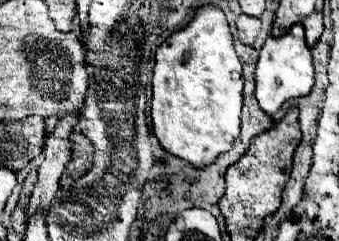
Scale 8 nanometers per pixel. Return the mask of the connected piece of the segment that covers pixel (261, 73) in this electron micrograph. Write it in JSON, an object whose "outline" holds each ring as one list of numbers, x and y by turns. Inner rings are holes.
{"outline":[[296,23,282,37,270,35,264,47,260,49,260,59,256,63,256,99,260,107,266,113,274,115,284,101,308,95,312,85,314,85,314,67,312,67,310,47,306,45,304,27]]}

